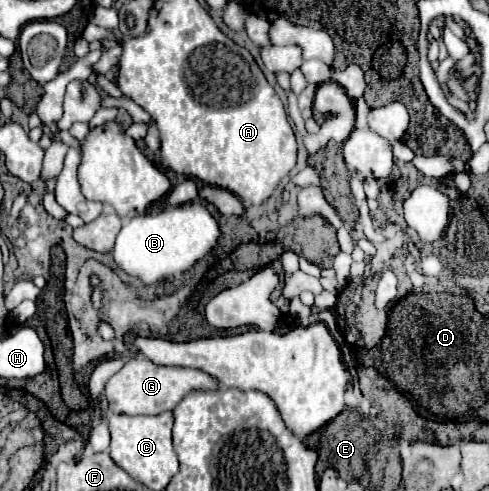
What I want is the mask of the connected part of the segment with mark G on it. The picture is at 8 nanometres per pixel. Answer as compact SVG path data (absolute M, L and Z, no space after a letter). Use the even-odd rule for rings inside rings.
M143 355L131 357L109 381L107 381L107 401L109 411L121 415L159 415L163 411L171 411L179 401L191 391L213 391L219 389L219 381L205 371L191 367L165 367L155 365Z

